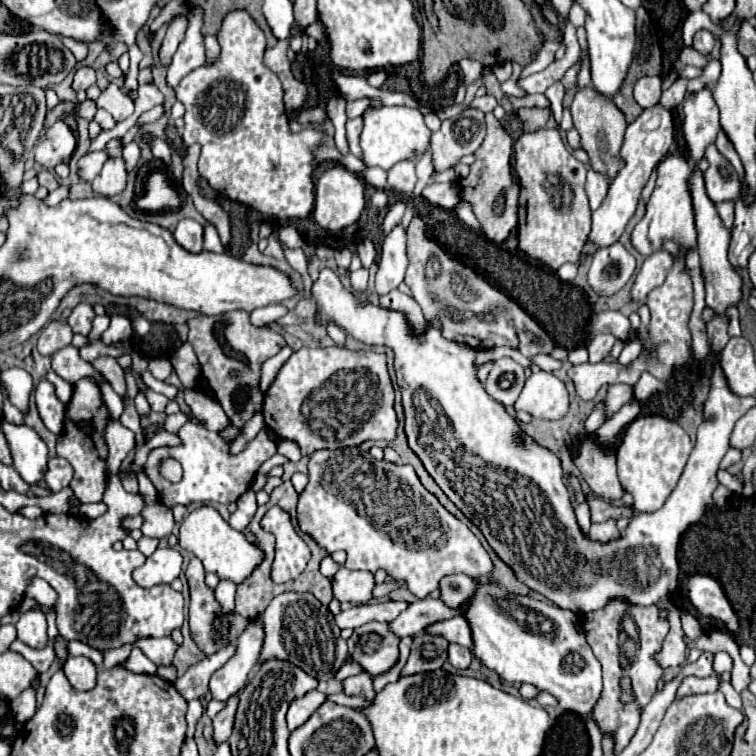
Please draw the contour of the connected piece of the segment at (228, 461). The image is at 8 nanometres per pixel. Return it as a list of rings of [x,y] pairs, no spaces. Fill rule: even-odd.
[[[187,421],[179,429],[177,435],[181,439],[181,445],[151,449],[149,455],[147,455],[145,465],[141,467],[141,473],[145,473],[151,479],[151,483],[155,485],[155,489],[157,489],[157,493],[161,497],[161,503],[167,505],[167,507],[203,503],[203,501],[215,501],[215,503],[223,503],[223,505],[233,503],[249,489],[259,465],[277,453],[275,441],[269,439],[265,427],[237,455],[233,455],[229,451],[231,449],[231,441],[225,441],[217,431],[209,431],[209,429],[205,429],[205,427],[197,425],[197,423]],[[159,457],[179,459],[179,463],[183,467],[183,479],[179,483],[169,483],[163,477],[159,477],[159,471],[155,469],[155,465],[159,463]]]

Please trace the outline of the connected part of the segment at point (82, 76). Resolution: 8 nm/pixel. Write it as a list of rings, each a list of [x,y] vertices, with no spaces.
[[[79,67],[75,71],[75,79],[73,79],[73,89],[75,91],[85,91],[87,87],[91,87],[95,83],[95,69],[93,67]]]

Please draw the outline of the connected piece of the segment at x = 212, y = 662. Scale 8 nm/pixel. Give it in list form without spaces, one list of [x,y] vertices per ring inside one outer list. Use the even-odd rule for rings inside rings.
[[[231,643],[227,647],[223,647],[219,653],[213,653],[205,659],[201,659],[195,667],[191,667],[183,677],[179,677],[175,681],[175,689],[187,699],[199,699],[203,697],[209,689],[207,689],[207,683],[209,683],[209,677],[213,671],[217,671],[227,659],[231,659],[235,655],[237,647]]]

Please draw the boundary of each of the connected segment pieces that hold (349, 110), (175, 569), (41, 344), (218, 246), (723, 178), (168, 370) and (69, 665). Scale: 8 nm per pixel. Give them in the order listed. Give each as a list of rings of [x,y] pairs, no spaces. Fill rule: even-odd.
[[[369,97],[347,102],[346,115],[348,119],[354,119],[361,116],[365,111],[366,107],[368,107],[370,104],[371,99]]]
[[[167,547],[157,549],[151,557],[147,557],[145,565],[133,571],[133,579],[139,587],[153,587],[159,583],[171,583],[181,573],[183,557],[179,551]]]
[[[65,319],[59,321],[51,321],[41,333],[39,333],[39,341],[37,341],[37,351],[43,357],[51,357],[53,353],[57,353],[59,349],[67,347],[71,343],[73,331],[67,325]]]
[[[205,227],[205,243],[203,243],[203,249],[205,251],[211,251],[211,253],[223,253],[225,247],[217,235],[217,229],[215,227]]]
[[[711,143],[705,149],[705,159],[709,161],[709,169],[703,173],[703,179],[705,179],[705,189],[707,189],[709,199],[713,203],[737,199],[741,191],[739,175],[729,163],[729,159],[719,153],[715,143]]]
[[[151,359],[149,361],[149,371],[153,373],[155,379],[165,381],[173,373],[173,365],[169,359]]]
[[[67,657],[63,663],[63,673],[73,689],[89,691],[95,687],[97,667],[87,657]]]

